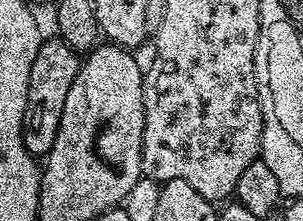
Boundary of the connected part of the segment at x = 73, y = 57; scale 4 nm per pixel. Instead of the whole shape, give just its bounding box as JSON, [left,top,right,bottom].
[24,38,81,157]

